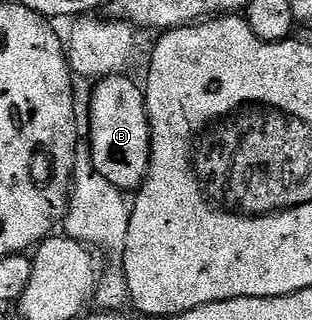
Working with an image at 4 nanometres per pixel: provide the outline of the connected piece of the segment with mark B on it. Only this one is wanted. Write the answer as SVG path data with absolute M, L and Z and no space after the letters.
M115 74L104 76L93 85L94 93L90 96L90 149L88 155L94 168L112 186L116 186L124 194L137 193L141 188L144 178L148 174L150 165L150 123L146 109L146 94L134 80L129 80L129 75Z

